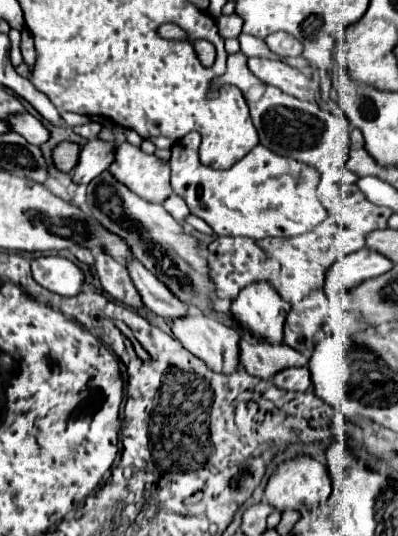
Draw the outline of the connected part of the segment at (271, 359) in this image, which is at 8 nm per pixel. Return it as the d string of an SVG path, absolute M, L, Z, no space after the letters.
M242 337L238 347L240 347L240 367L246 369L250 375L262 379L272 379L274 373L278 373L278 369L286 369L290 365L294 367L308 365L308 357L292 349L290 345L284 345L284 341L260 345L248 337Z

